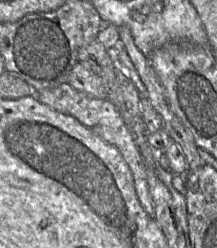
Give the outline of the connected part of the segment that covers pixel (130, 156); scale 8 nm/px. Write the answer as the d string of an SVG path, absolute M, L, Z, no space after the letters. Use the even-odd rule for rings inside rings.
M68 82L37 94L37 99L50 108L74 117L104 141L118 149L132 173L138 200L147 214L154 218L154 206L147 183L147 170L141 154L120 112L108 99L97 99L73 88Z

